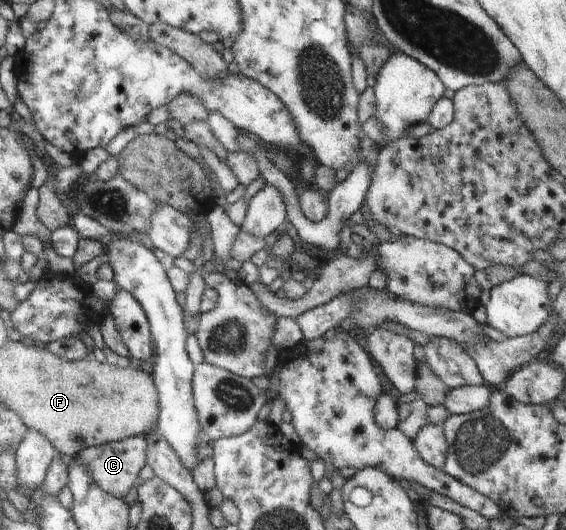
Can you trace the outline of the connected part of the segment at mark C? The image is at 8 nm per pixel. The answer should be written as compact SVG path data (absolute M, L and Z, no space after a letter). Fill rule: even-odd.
M144 435L126 438L122 441L112 442L106 445L94 446L82 450L76 455L76 460L82 462L90 474L92 480L96 482L108 494L125 498L130 489L136 484L140 471L146 463L146 452L148 452L148 444Z

